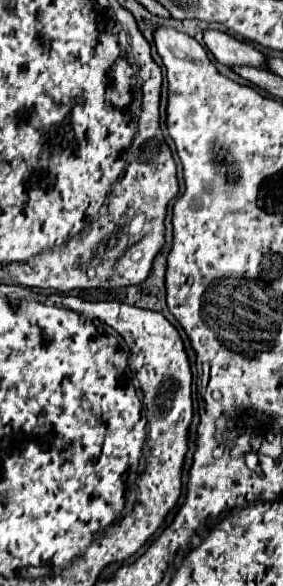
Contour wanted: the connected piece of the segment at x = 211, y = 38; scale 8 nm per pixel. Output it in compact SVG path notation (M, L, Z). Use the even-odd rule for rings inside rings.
M203 31L203 43L213 57L223 65L255 65L267 69L265 55L245 41L239 41L223 31Z

